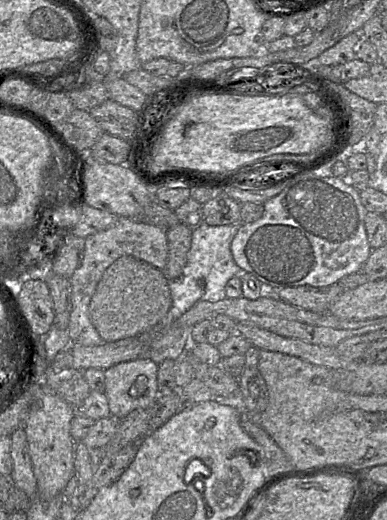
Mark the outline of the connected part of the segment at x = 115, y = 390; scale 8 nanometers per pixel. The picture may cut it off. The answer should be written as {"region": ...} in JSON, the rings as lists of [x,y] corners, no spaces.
{"region":[[[149,358],[121,362],[104,371],[111,415],[122,420],[135,409],[149,409],[159,396],[158,365]]]}

